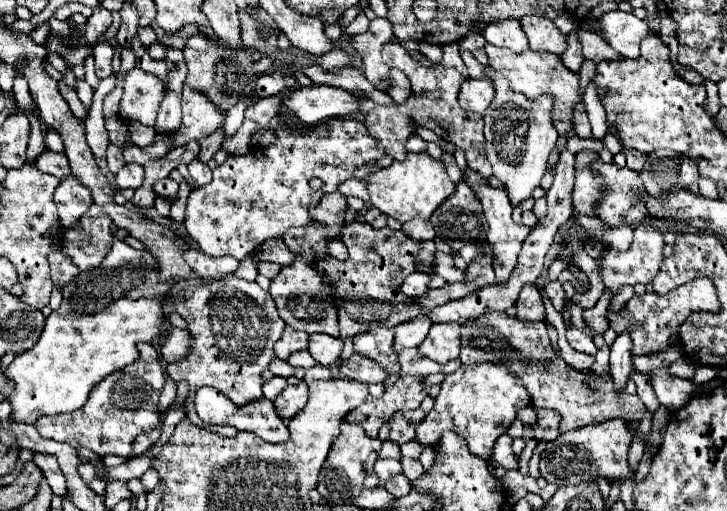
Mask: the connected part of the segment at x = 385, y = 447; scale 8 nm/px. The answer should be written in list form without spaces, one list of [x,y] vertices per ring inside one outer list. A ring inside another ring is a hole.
[[[386,440],[386,442],[382,444],[382,448],[380,448],[380,456],[382,456],[382,458],[396,458],[396,460],[400,460],[400,458],[402,458],[400,446],[398,446],[396,442]]]

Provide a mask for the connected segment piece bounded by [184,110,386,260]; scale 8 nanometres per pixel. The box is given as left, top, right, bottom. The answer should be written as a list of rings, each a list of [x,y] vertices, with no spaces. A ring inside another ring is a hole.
[[[280,110],[280,120],[284,122],[284,126],[274,130],[274,136],[276,136],[274,144],[262,146],[262,148],[250,148],[250,152],[244,156],[230,154],[224,164],[212,170],[214,178],[210,184],[194,188],[190,192],[188,204],[186,204],[184,226],[186,226],[188,236],[200,246],[202,252],[210,256],[230,254],[242,260],[254,254],[262,246],[262,242],[270,238],[282,238],[282,234],[290,228],[300,228],[300,226],[310,226],[310,224],[318,226],[318,222],[310,218],[310,208],[320,202],[320,196],[324,192],[336,192],[338,186],[344,180],[352,178],[360,166],[368,164],[370,160],[378,160],[386,154],[382,150],[382,144],[366,132],[364,122],[360,120],[352,120],[352,118],[350,120],[326,120],[316,126],[308,126],[306,130],[292,128],[292,124],[296,124],[298,118],[294,118],[294,114],[286,114],[286,110]],[[314,176],[324,182],[324,188],[320,192],[314,192],[308,186],[310,178]]]

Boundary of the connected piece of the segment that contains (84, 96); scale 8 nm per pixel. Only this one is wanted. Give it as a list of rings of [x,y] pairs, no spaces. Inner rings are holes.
[[[78,80],[76,90],[78,90],[78,98],[82,100],[82,104],[84,104],[86,108],[90,108],[90,106],[92,106],[92,96],[94,96],[94,90],[90,88],[90,84],[88,84],[86,80]]]

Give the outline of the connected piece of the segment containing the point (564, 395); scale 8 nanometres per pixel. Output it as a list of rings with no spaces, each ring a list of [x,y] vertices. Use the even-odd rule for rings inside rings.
[[[486,312],[474,322],[478,324],[478,334],[462,334],[462,364],[472,366],[488,362],[508,366],[522,380],[534,408],[552,408],[560,412],[560,432],[600,424],[612,418],[620,418],[624,422],[642,420],[646,412],[642,400],[638,396],[630,396],[626,390],[618,392],[610,372],[598,376],[594,370],[578,370],[564,362],[560,352],[552,346],[544,322],[520,322],[506,312]]]

